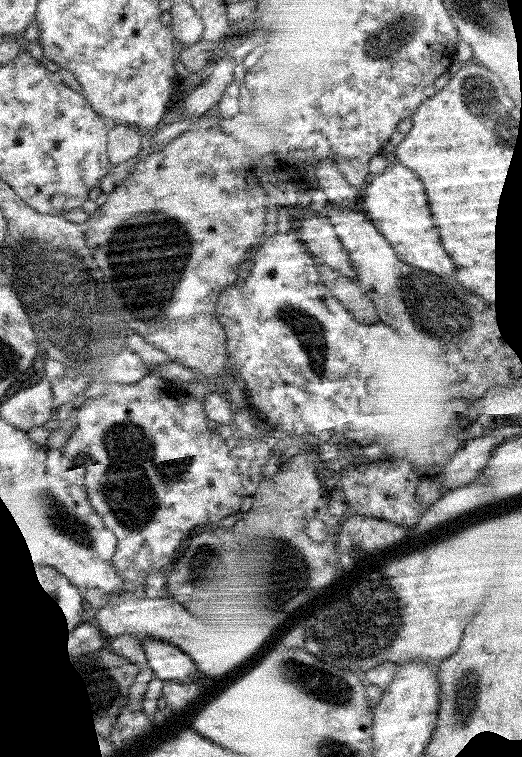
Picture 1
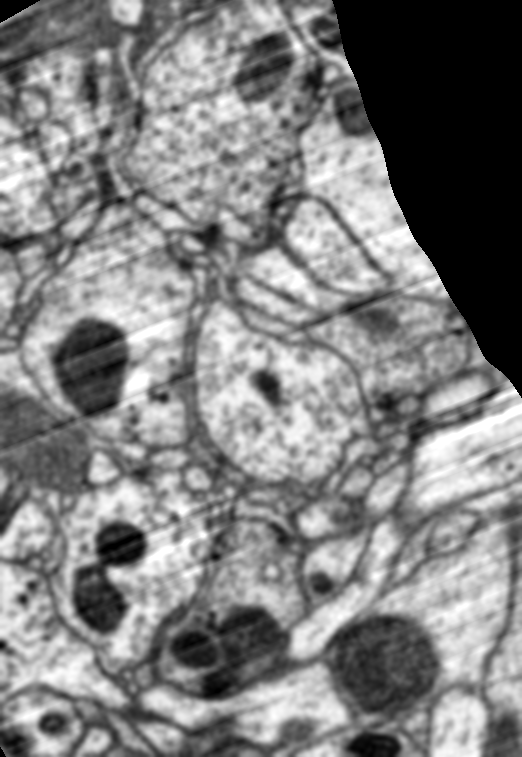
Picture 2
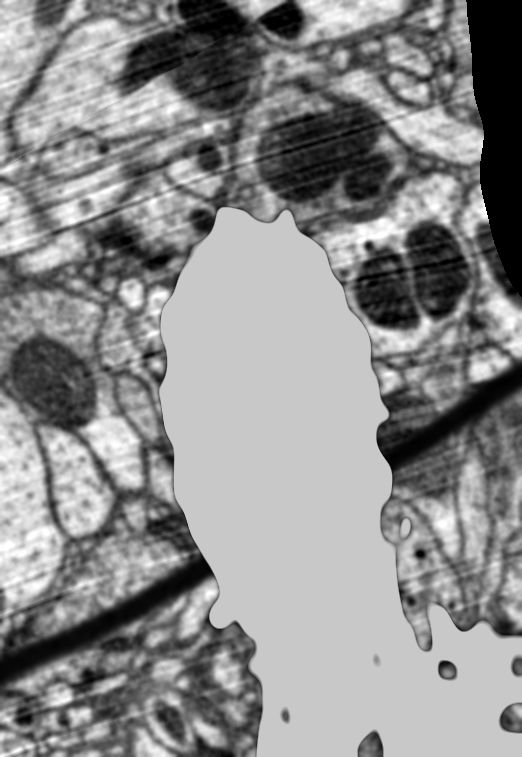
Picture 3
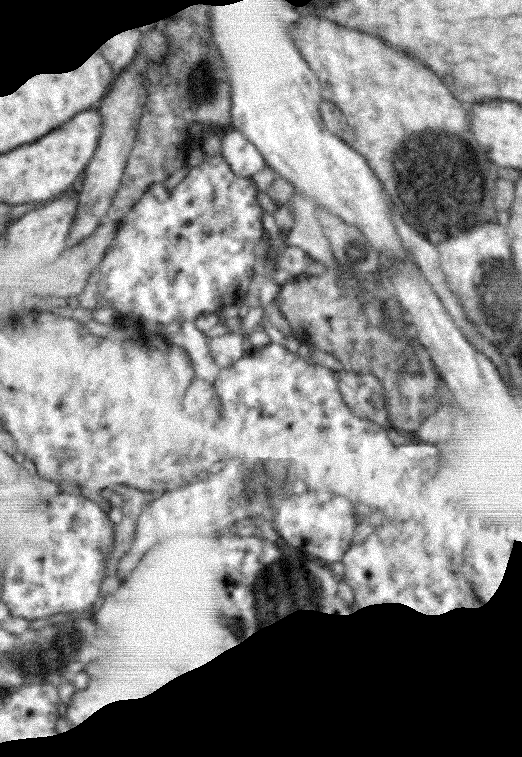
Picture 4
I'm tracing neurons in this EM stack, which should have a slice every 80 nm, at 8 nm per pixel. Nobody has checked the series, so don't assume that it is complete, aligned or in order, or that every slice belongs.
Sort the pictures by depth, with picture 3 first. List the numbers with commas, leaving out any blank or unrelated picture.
3, 1, 2, 4

